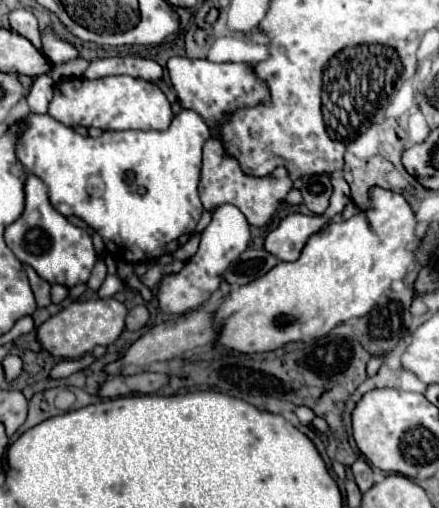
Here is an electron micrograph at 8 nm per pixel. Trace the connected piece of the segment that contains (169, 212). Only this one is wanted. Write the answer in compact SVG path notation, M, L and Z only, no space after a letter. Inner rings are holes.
M182 108L174 118L168 130L164 132L138 132L138 130L104 130L102 136L80 136L72 128L56 122L52 116L28 114L24 118L24 132L16 138L16 156L24 168L36 174L48 188L50 204L64 216L78 216L88 226L92 226L104 240L106 250L118 260L138 264L152 258L160 258L170 242L188 238L194 232L198 218L202 216L202 202L198 196L200 180L200 156L202 146L210 138L210 128L204 124L202 116L194 110ZM90 176L100 176L104 180L104 194L92 198L86 192L86 180ZM138 188L146 188L144 194L138 194Z

